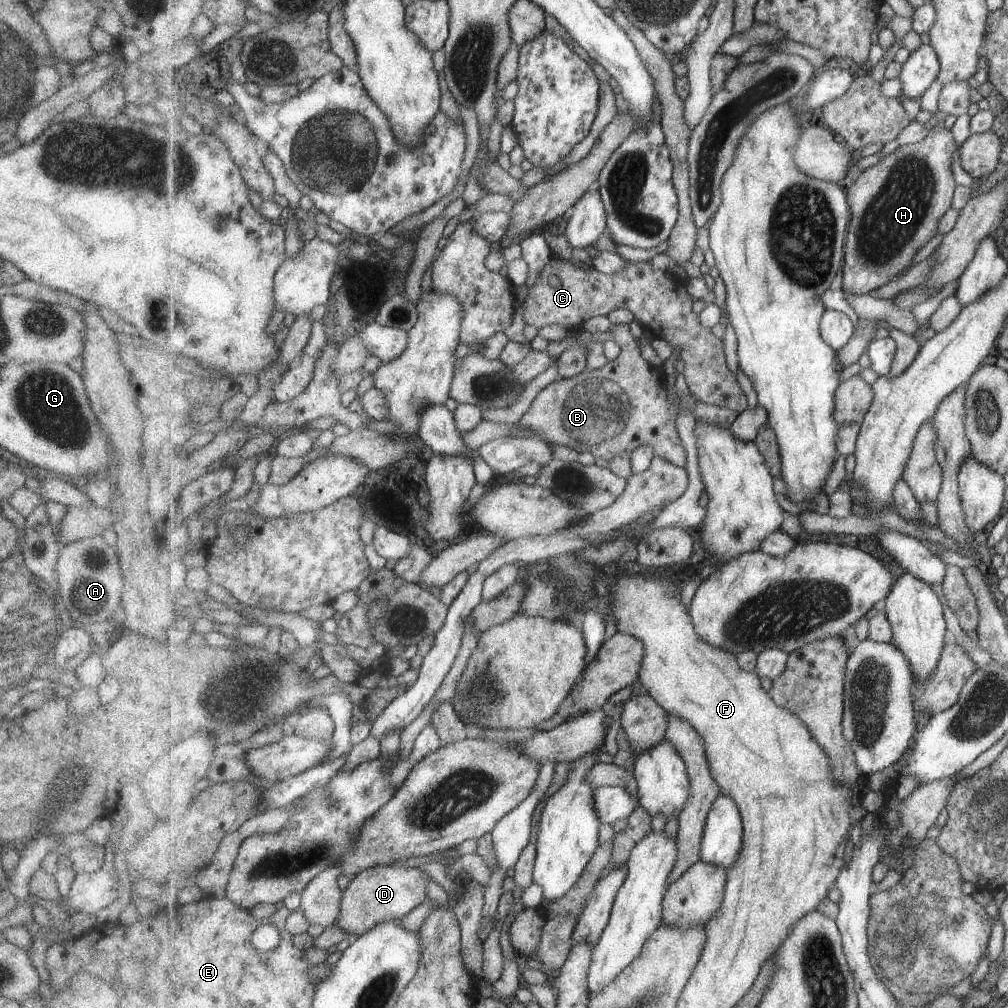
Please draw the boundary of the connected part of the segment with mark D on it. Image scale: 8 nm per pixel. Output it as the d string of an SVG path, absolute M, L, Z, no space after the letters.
M383 865L364 870L345 889L337 924L344 931L347 931L352 939L364 935L379 923L390 920L400 921L412 910L415 910L415 907L422 905L427 900L427 884L429 884L429 874L426 874L419 867L405 868L397 865Z

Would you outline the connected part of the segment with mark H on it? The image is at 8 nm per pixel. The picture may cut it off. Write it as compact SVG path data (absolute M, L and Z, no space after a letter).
M941 121L931 129L927 138L916 143L901 145L892 153L883 157L876 165L865 169L857 181L847 184L851 222L846 234L846 258L842 266L842 288L844 295L866 295L890 283L901 272L909 268L915 254L931 242L938 234L940 220L952 208L956 193L953 178L953 158L960 150L953 132Z

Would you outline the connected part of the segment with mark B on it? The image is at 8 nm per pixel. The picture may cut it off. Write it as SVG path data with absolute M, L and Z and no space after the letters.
M611 325L609 332L621 348L619 356L600 369L585 370L576 377L552 382L535 398L518 427L534 430L536 436L554 447L573 447L607 461L622 452L651 445L656 456L685 467L688 454L676 425L680 407L677 390L671 405L663 372L643 358L638 339L633 338L629 325Z

